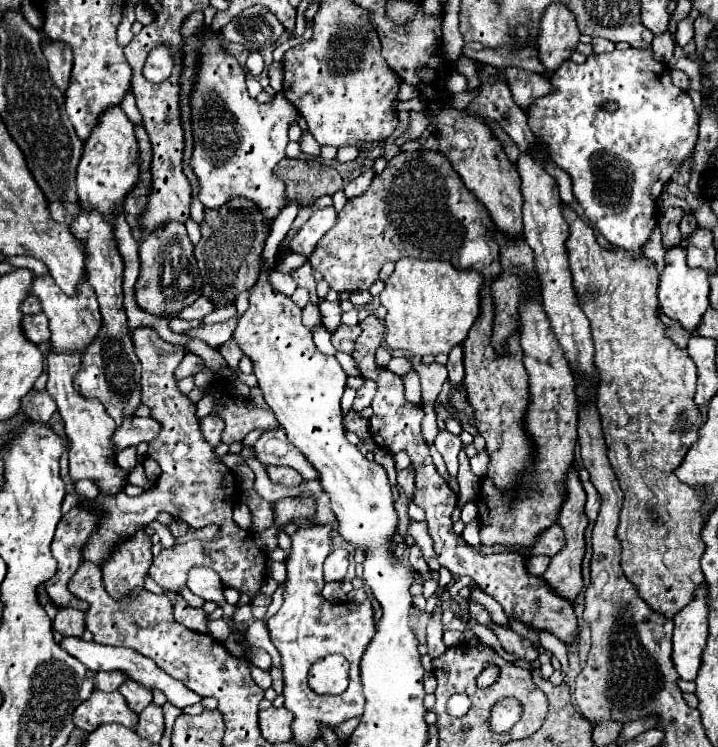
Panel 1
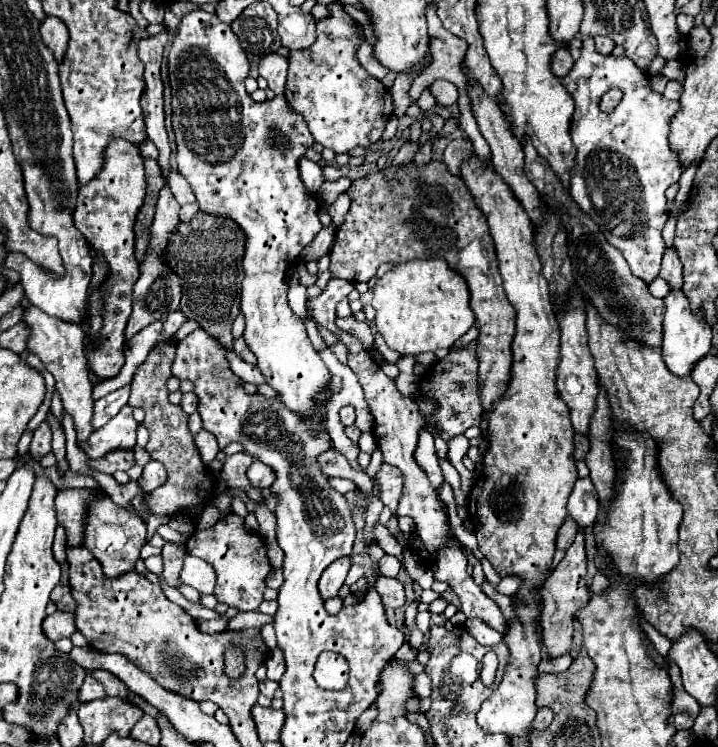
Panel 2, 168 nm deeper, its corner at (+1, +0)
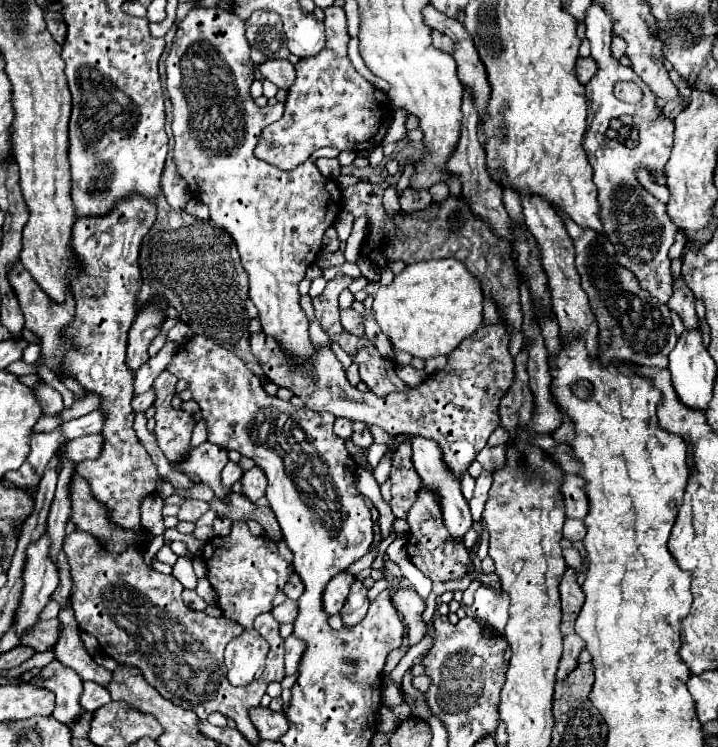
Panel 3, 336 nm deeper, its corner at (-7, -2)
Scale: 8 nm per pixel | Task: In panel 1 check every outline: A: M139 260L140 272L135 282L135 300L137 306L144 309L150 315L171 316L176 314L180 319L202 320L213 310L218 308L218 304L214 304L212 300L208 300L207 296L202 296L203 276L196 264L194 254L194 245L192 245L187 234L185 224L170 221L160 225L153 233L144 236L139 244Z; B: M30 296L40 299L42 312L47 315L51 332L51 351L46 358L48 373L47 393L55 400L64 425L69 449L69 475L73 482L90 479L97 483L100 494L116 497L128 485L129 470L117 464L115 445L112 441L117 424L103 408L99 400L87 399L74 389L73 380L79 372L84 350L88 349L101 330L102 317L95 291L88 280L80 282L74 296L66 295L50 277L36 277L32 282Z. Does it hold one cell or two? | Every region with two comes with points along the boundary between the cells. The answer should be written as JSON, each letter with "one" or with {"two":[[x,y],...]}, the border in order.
{"A":{"two":[[201,296],[185,306],[177,314]]},"B":{"two":[[51,351],[65,354],[77,352],[81,356]]}}

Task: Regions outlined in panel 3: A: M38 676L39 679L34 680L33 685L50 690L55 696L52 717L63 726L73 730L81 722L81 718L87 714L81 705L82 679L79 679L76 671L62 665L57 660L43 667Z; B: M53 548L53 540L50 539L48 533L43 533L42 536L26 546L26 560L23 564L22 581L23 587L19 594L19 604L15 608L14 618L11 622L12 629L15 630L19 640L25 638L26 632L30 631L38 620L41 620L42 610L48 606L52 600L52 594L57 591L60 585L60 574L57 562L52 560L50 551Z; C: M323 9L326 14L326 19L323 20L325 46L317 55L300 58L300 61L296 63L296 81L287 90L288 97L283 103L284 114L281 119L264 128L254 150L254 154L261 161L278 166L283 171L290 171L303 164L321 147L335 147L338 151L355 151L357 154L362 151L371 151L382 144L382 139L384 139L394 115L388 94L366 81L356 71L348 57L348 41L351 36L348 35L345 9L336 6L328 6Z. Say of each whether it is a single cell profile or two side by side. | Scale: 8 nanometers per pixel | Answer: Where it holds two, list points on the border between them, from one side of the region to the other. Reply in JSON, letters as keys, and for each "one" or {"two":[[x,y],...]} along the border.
{"A":"one","B":"one","C":"one"}

